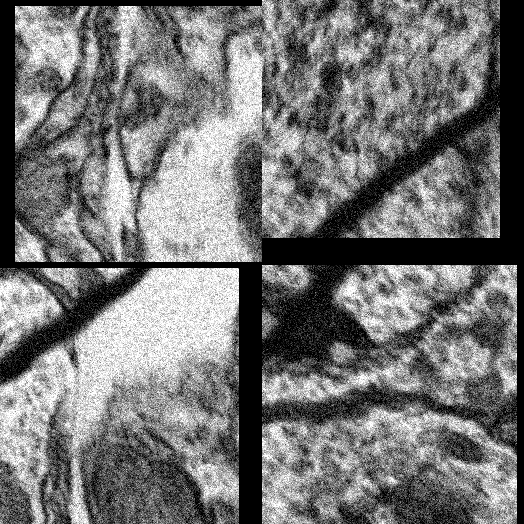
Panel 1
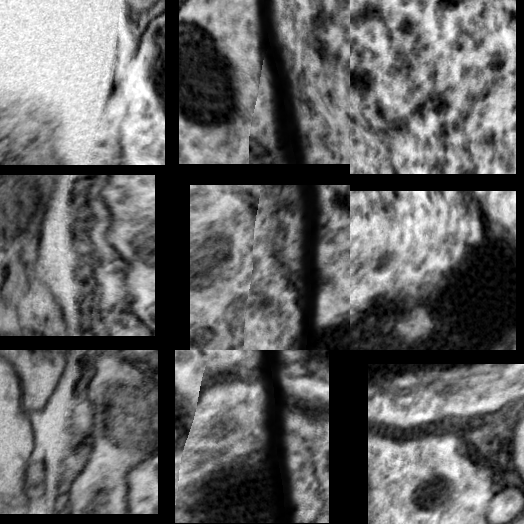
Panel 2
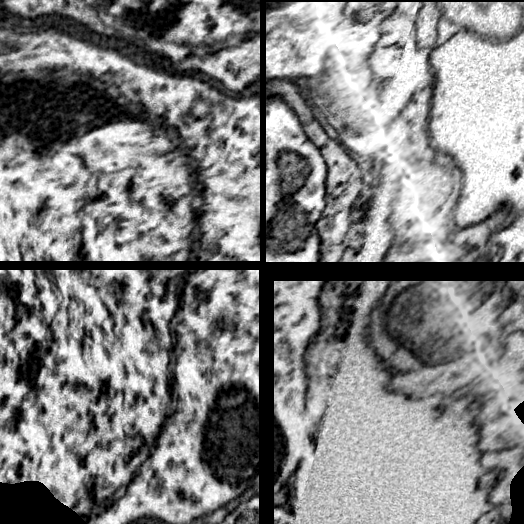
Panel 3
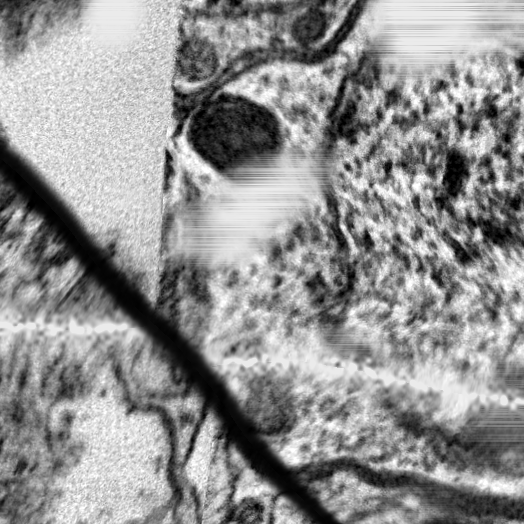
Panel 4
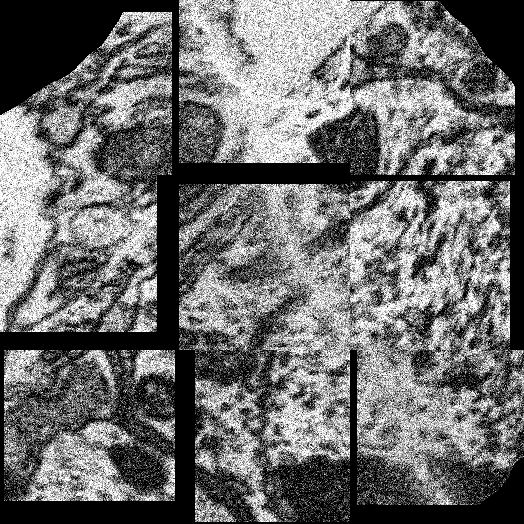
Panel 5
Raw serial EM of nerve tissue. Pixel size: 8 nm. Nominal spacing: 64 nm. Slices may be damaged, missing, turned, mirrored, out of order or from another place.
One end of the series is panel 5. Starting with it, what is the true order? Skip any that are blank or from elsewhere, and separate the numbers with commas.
5, 1, 2, 3, 4

